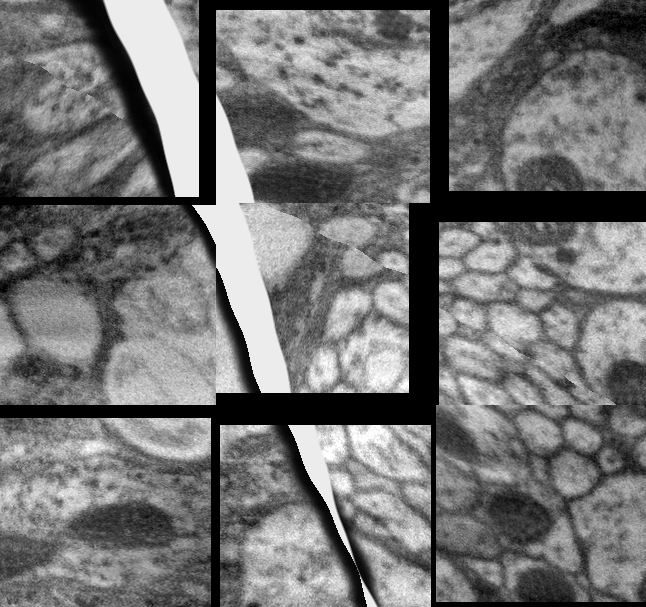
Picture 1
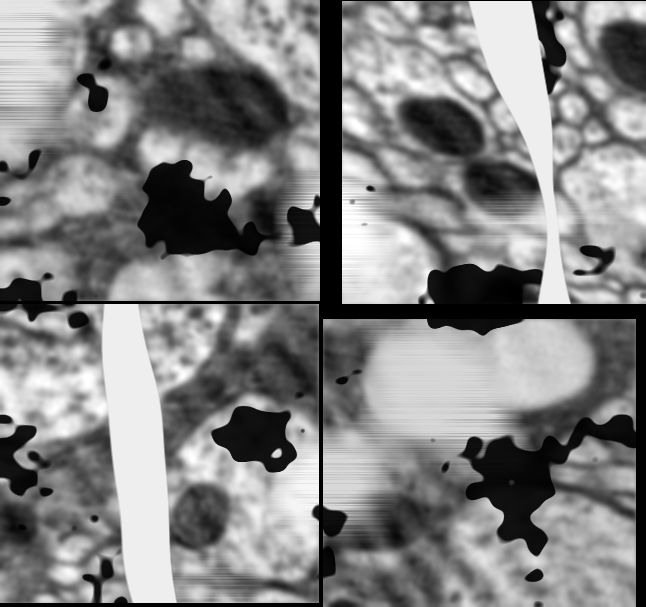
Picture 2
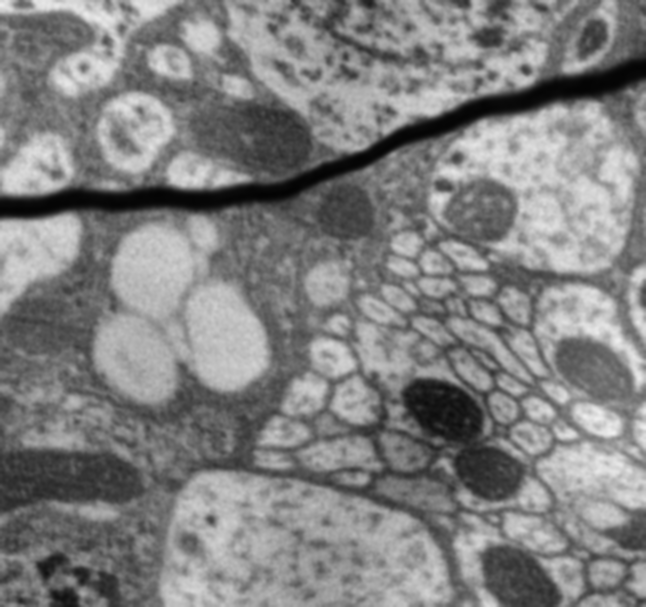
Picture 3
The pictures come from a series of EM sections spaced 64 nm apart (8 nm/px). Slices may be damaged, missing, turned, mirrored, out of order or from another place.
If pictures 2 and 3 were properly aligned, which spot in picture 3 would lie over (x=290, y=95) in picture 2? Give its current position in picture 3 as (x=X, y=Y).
(x=316, y=137)

